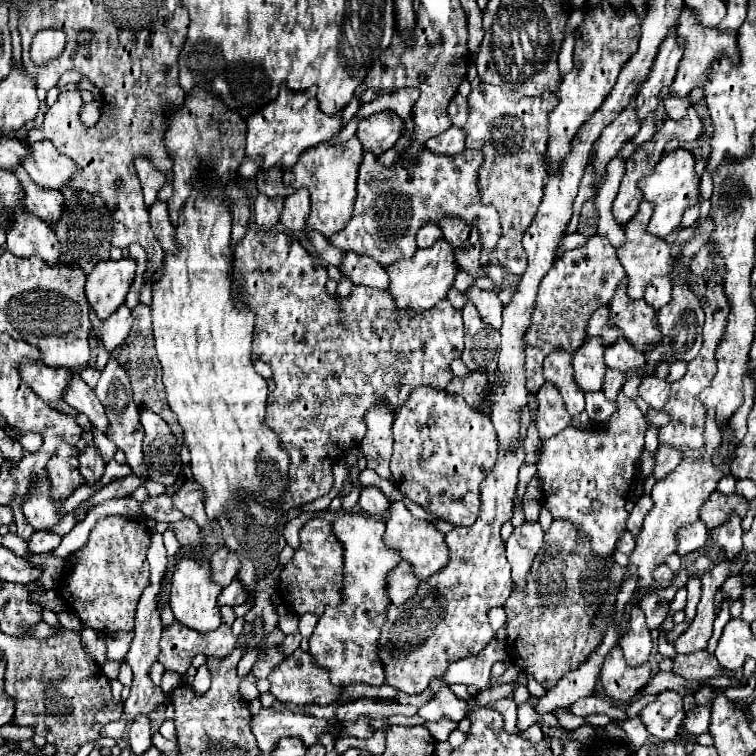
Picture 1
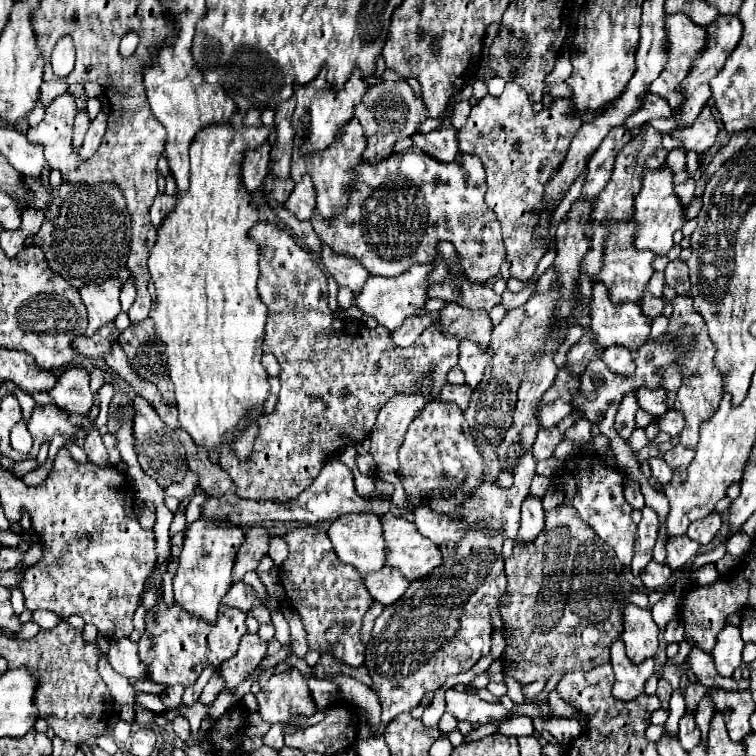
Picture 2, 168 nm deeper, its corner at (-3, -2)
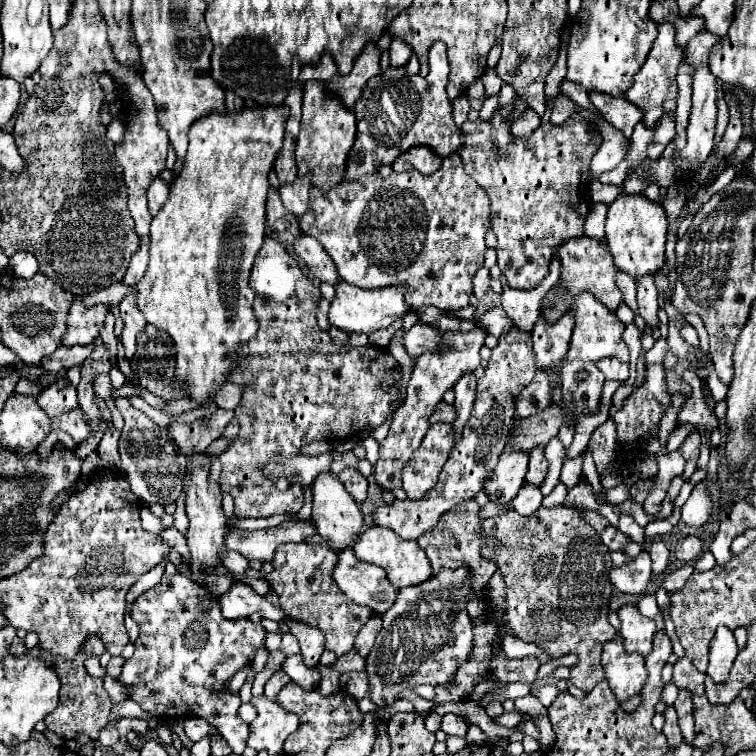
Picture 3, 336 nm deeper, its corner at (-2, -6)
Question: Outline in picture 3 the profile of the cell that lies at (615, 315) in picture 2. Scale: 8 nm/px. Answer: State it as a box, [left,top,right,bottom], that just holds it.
[568,292,628,362]

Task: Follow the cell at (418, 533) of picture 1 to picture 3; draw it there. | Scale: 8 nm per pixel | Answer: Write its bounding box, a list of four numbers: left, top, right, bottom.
[352,526,432,590]

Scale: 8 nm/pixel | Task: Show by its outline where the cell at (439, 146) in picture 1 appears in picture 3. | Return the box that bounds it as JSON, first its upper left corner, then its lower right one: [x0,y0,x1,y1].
[394,146,442,174]

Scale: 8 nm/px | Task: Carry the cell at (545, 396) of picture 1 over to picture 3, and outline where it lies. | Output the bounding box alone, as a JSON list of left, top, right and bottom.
[526,446,548,486]

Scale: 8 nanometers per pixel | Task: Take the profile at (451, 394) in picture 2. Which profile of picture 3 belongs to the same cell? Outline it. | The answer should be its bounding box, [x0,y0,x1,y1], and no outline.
[430,402,456,422]

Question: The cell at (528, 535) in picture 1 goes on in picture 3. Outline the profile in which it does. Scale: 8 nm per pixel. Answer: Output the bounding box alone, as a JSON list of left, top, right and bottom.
[512,484,542,518]

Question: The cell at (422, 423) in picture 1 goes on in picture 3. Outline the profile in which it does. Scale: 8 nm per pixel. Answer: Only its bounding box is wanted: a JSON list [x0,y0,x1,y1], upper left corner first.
[402,422,454,500]

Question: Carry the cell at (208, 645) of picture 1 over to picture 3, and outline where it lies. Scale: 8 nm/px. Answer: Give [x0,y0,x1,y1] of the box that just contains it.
[120,574,264,754]

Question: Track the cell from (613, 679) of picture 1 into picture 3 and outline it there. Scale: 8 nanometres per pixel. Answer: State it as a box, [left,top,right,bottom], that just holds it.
[602,636,648,702]

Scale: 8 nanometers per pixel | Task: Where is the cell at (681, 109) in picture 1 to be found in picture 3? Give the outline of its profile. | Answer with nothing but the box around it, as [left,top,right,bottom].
[590,92,644,138]

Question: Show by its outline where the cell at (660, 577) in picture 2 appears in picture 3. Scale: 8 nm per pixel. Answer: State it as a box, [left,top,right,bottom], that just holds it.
[610,552,652,594]

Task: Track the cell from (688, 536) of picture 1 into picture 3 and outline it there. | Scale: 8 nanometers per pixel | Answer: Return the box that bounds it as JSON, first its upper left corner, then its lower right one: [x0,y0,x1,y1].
[648,540,670,576]

